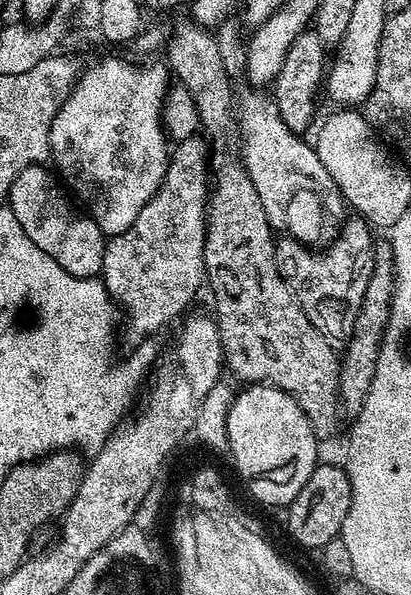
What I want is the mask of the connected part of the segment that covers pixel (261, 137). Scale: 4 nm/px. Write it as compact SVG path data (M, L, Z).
M248 89L237 99L237 127L241 142L242 162L255 185L255 193L259 193L259 201L267 213L267 221L274 232L279 233L279 225L285 223L287 201L297 189L313 189L313 181L319 185L337 187L330 173L323 167L312 142L295 134L283 124L279 116L278 106L273 99L263 92Z

